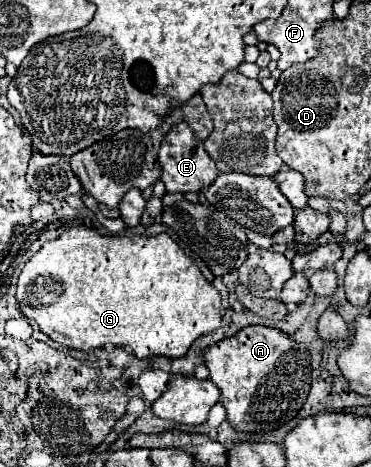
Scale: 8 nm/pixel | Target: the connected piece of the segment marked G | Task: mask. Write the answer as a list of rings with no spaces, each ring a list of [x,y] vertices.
[[[73,226],[69,230],[65,230],[57,240],[49,240],[41,246],[41,250],[25,264],[19,282],[17,282],[17,300],[21,306],[21,312],[31,320],[37,322],[41,332],[45,332],[51,340],[75,348],[75,350],[93,350],[93,348],[101,348],[105,344],[113,344],[113,346],[125,346],[131,348],[131,352],[137,358],[147,358],[147,356],[171,356],[171,358],[179,358],[185,356],[189,346],[203,334],[211,334],[219,328],[221,324],[221,296],[219,292],[203,278],[201,270],[193,264],[193,260],[179,248],[177,242],[171,240],[169,234],[159,234],[159,236],[101,236],[95,228],[87,228],[87,226]]]

